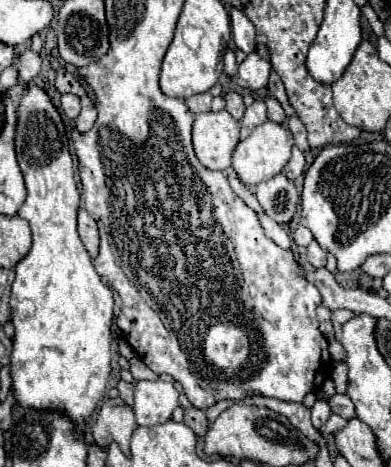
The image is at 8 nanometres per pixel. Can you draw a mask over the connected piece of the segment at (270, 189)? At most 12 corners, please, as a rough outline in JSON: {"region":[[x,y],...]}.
{"region":[[283,172],[255,190],[265,214],[289,224],[299,192]]}

